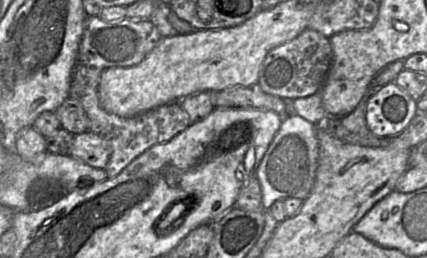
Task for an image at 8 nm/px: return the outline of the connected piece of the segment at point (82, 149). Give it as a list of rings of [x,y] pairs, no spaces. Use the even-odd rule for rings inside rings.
[[[87,131],[74,136],[70,155],[91,167],[105,169],[111,146],[97,134]]]

